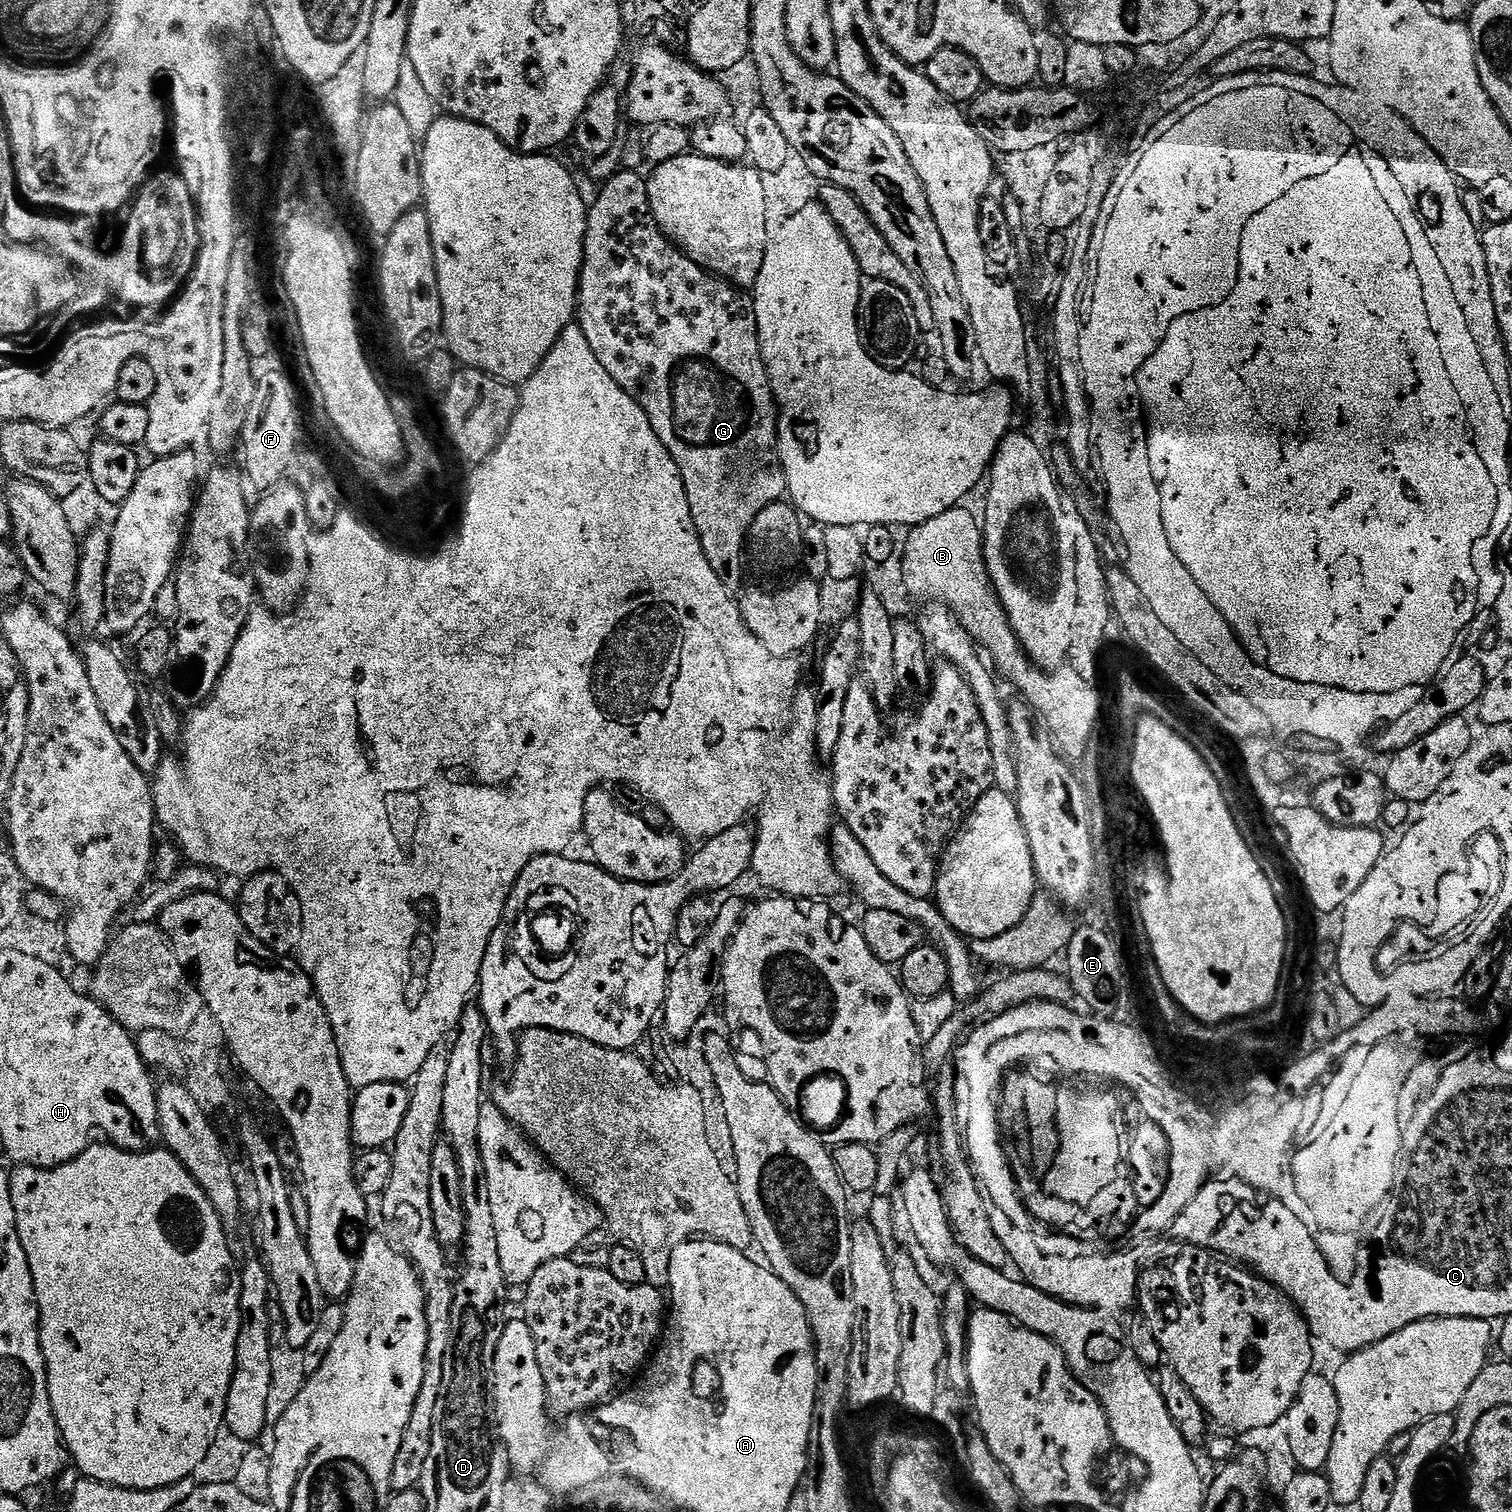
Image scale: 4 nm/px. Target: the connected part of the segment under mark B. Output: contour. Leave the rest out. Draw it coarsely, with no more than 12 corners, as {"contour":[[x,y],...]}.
{"contour":[[951,508],[909,531],[908,593],[949,607],[1081,758],[1100,692],[1024,653],[991,585],[981,523]]}

